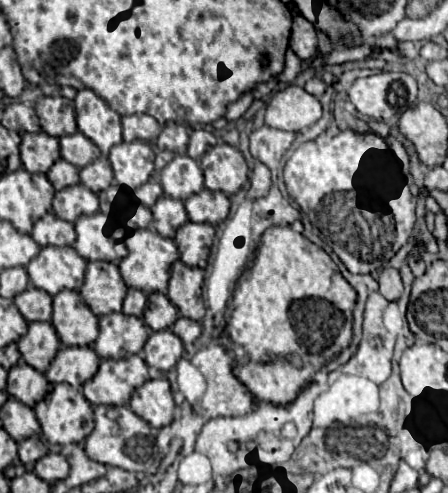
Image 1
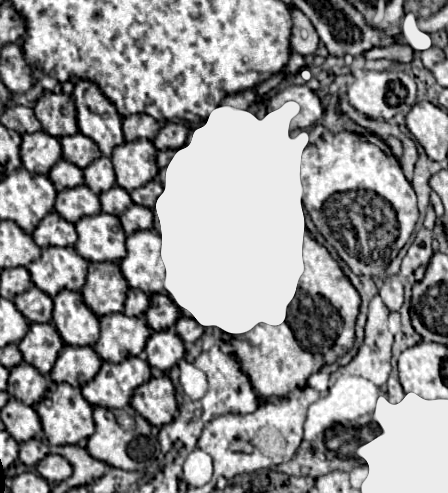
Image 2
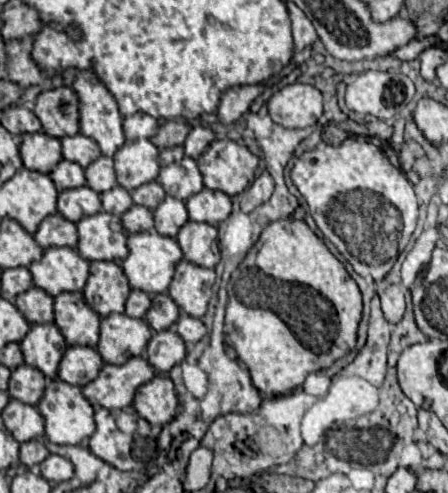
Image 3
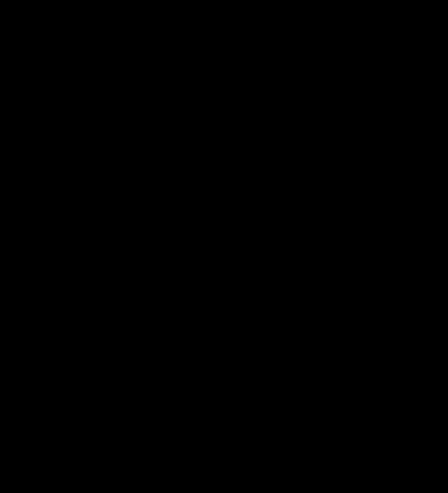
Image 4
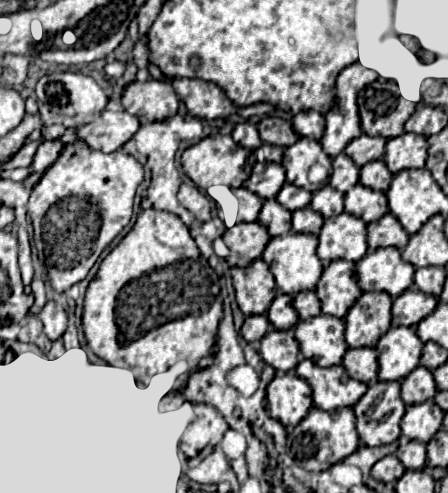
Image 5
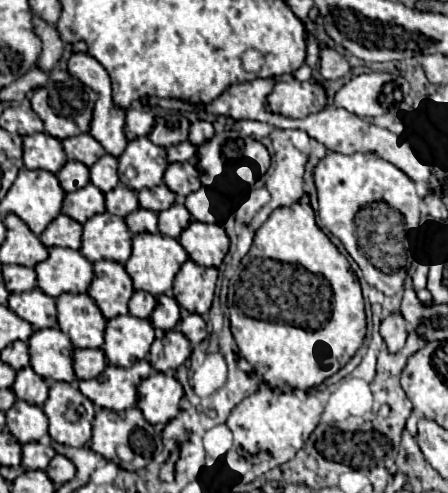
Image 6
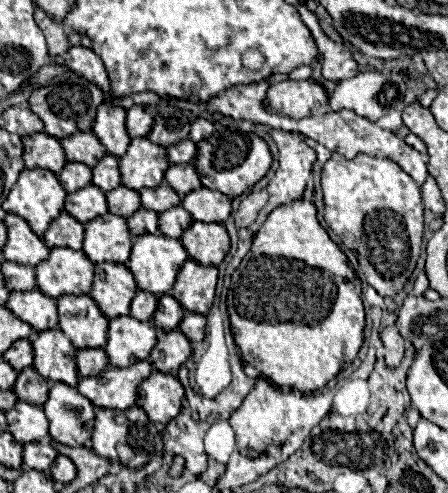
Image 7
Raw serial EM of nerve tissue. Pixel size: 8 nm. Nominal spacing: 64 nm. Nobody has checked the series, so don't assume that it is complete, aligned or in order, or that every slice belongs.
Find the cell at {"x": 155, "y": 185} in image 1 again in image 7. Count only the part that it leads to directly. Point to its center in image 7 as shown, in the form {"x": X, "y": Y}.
{"x": 158, "y": 199}

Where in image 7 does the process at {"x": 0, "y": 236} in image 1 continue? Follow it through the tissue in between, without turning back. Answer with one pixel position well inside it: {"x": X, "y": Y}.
{"x": 24, "y": 247}

